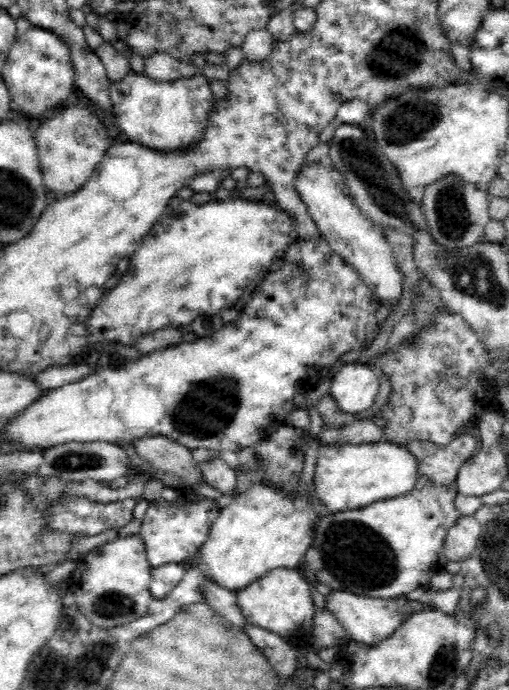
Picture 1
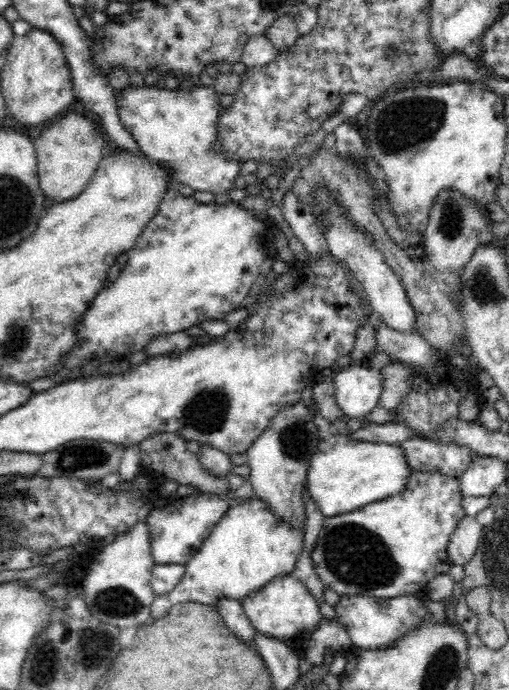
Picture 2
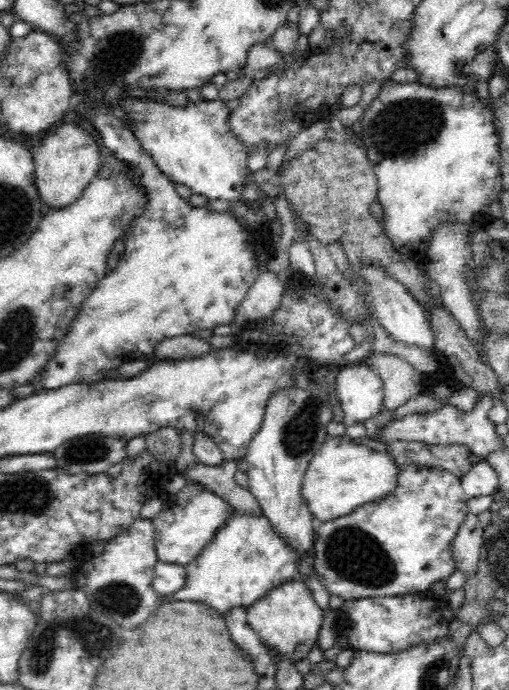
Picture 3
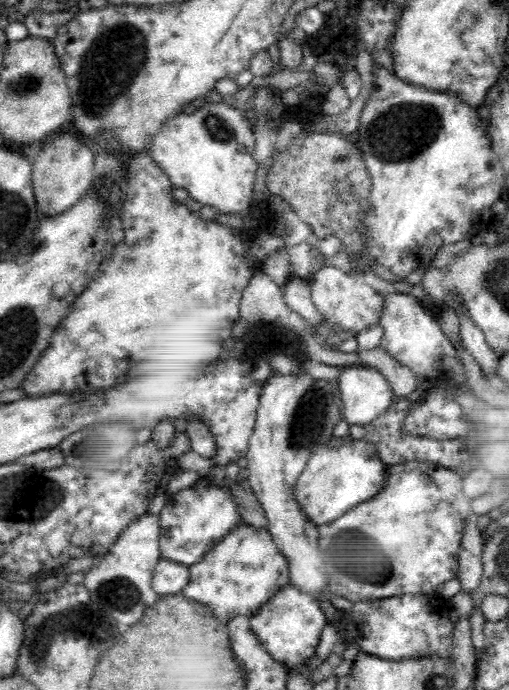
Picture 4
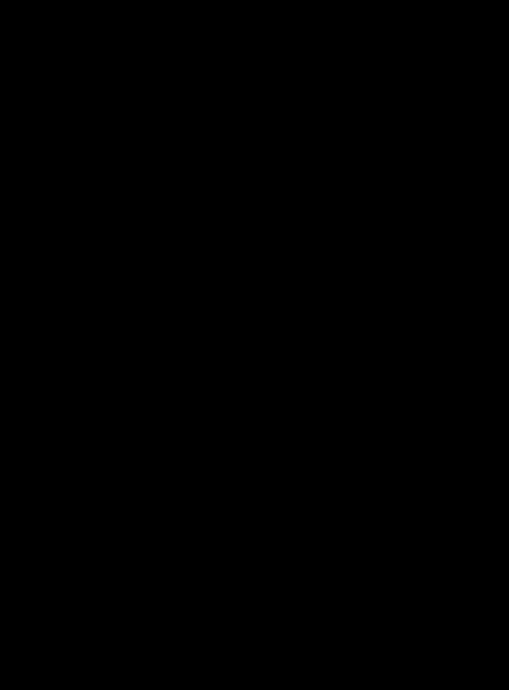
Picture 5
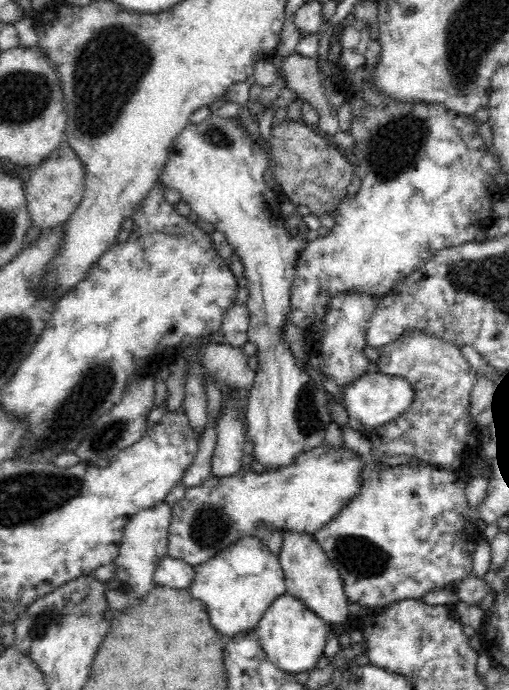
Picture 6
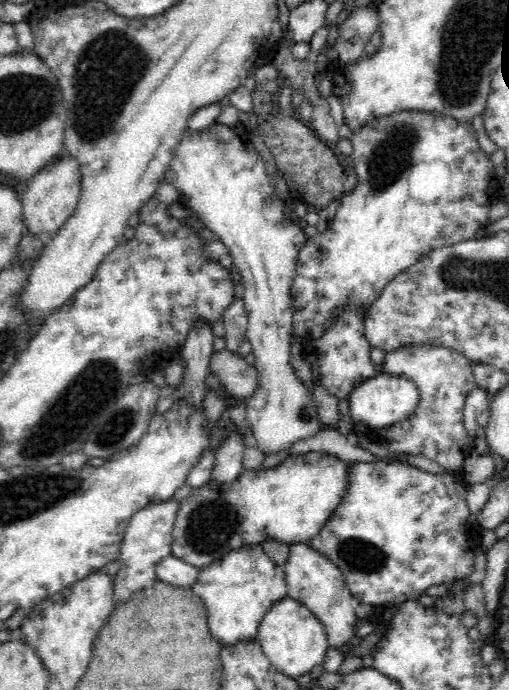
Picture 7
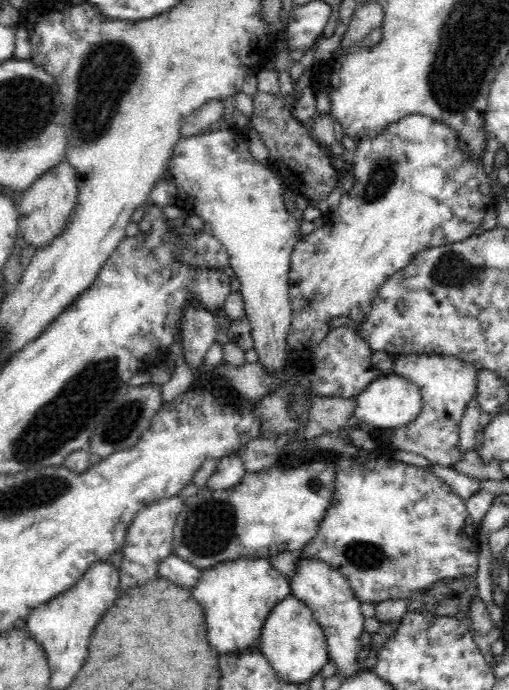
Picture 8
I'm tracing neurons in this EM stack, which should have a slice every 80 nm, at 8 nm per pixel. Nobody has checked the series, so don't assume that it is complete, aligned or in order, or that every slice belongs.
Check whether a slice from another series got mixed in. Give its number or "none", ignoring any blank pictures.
none

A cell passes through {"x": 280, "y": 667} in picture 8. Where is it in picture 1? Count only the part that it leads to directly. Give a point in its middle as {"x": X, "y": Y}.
{"x": 283, "y": 604}

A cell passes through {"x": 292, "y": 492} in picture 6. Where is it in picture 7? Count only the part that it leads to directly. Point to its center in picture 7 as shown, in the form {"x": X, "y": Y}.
{"x": 293, "y": 502}

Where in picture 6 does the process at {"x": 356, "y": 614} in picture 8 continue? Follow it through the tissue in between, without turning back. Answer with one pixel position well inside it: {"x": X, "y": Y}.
{"x": 310, "y": 577}

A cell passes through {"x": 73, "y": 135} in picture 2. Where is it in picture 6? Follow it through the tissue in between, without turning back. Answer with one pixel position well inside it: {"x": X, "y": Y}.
{"x": 56, "y": 188}

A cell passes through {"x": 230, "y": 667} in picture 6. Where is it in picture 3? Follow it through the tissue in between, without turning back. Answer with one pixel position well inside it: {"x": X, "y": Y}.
{"x": 237, "y": 622}

